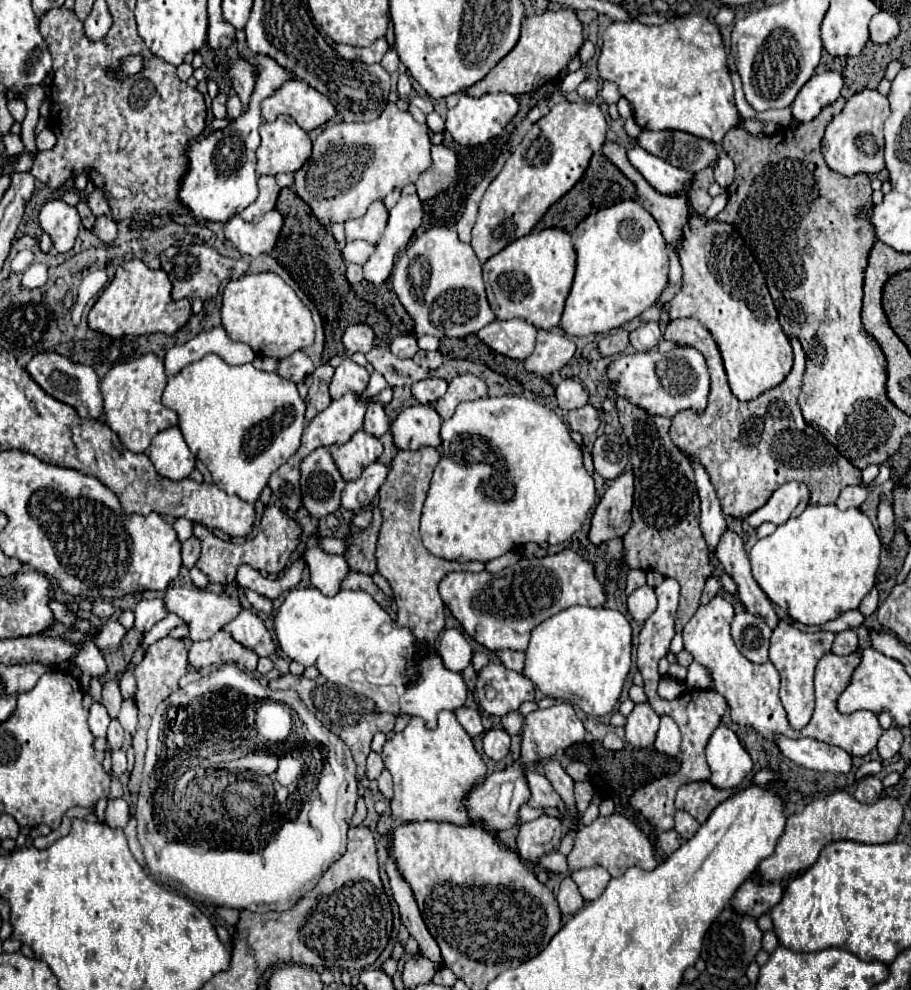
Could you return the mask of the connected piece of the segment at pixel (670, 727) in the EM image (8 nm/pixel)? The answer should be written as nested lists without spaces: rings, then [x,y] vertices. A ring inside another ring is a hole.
[[[662,716],[662,724],[654,742],[654,748],[666,756],[676,756],[680,752],[680,730],[670,716]]]

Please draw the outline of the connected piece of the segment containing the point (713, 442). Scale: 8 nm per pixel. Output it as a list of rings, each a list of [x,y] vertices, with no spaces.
[[[670,320],[664,338],[674,340],[680,346],[692,346],[700,350],[710,368],[712,388],[704,416],[688,410],[676,414],[672,418],[670,438],[682,452],[706,468],[710,482],[722,502],[724,514],[740,520],[750,516],[770,500],[774,490],[790,480],[808,484],[812,504],[836,504],[842,488],[848,484],[860,484],[862,470],[852,466],[848,460],[840,460],[840,452],[802,418],[798,394],[806,356],[798,338],[790,340],[794,348],[794,366],[788,378],[780,386],[750,402],[740,402],[730,392],[718,344],[714,342],[708,328],[704,328],[698,320]]]

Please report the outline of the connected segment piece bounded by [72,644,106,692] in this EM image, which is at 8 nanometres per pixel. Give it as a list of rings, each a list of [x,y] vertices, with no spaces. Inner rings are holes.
[[[88,644],[88,648],[84,648],[84,652],[80,652],[80,656],[76,656],[76,660],[72,660],[76,666],[80,666],[82,676],[80,676],[80,686],[88,692],[88,684],[92,676],[102,676],[106,672],[106,662],[100,654],[100,650],[94,644]]]

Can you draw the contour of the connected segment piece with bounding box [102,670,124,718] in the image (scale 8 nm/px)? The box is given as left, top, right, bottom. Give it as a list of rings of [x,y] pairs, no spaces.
[[[120,670],[114,680],[108,680],[102,684],[102,700],[104,700],[104,706],[108,708],[108,714],[112,718],[118,716],[118,710],[122,704],[122,694],[120,694],[120,686],[118,686],[122,674],[124,674],[124,670]]]

